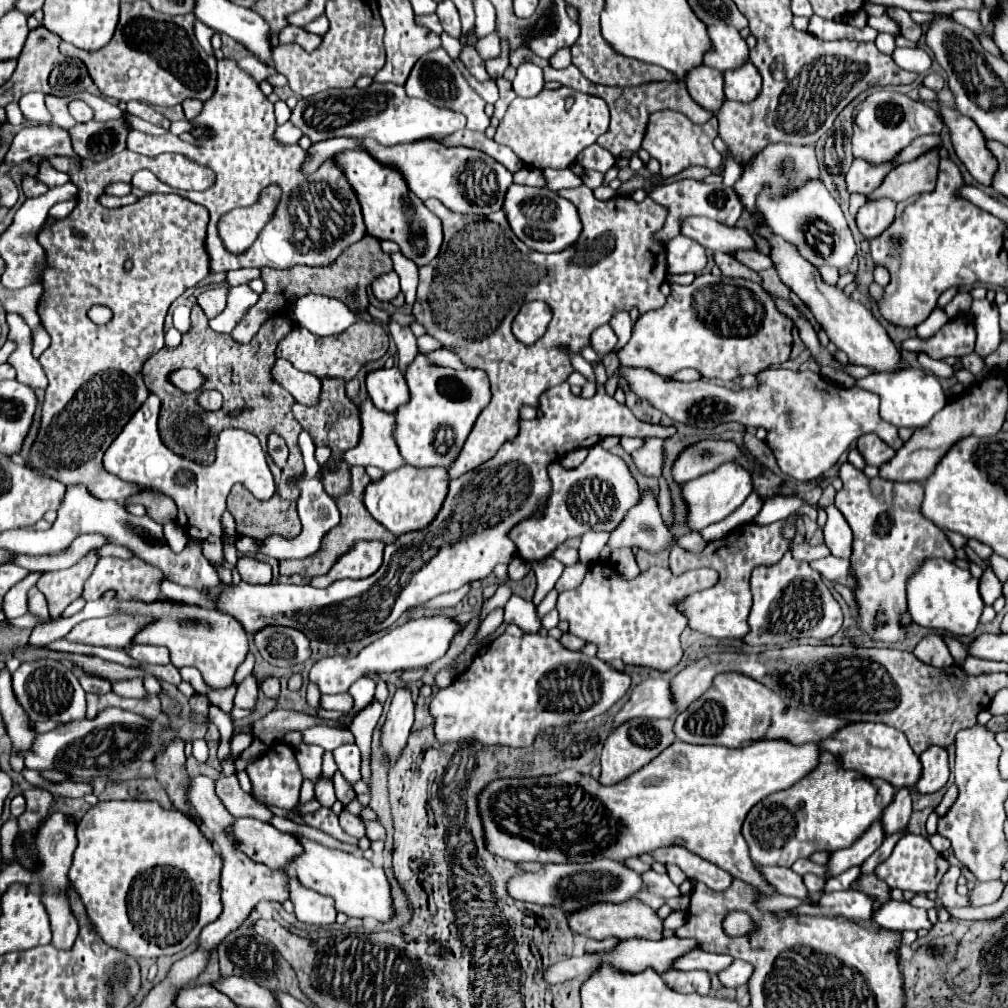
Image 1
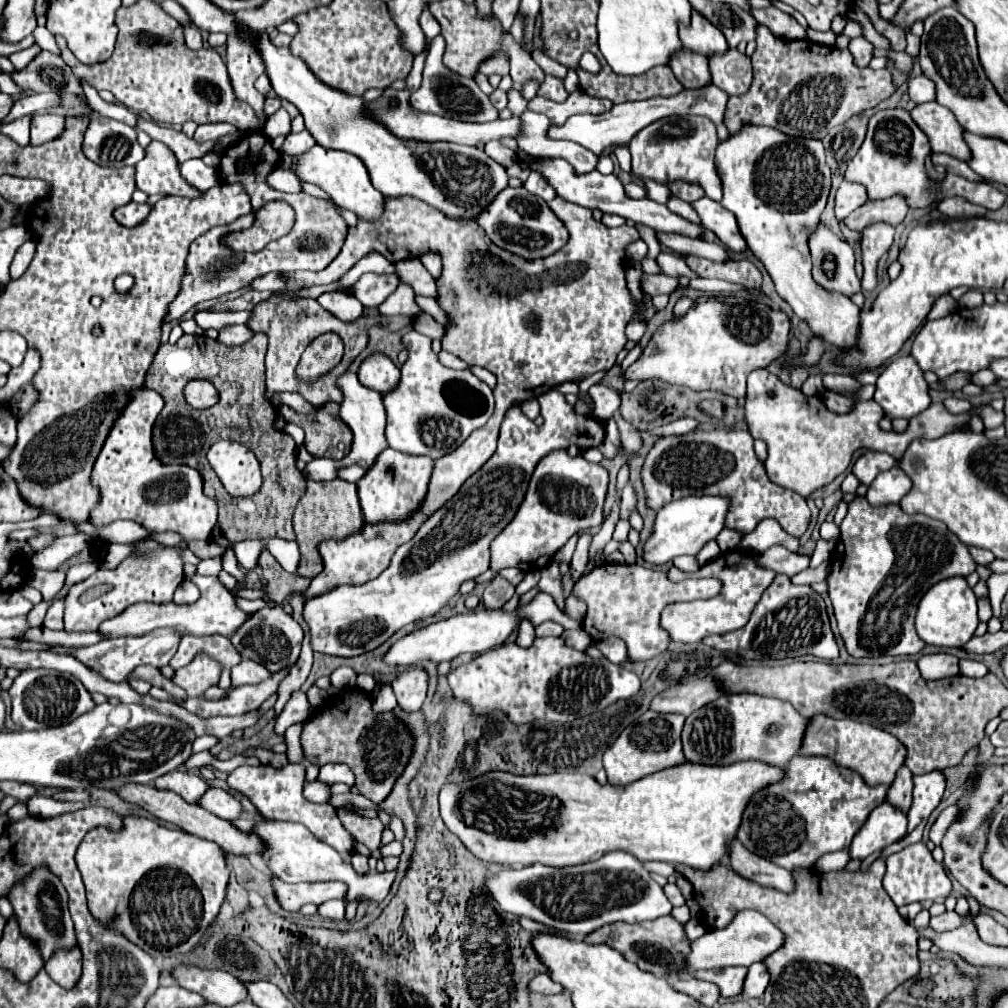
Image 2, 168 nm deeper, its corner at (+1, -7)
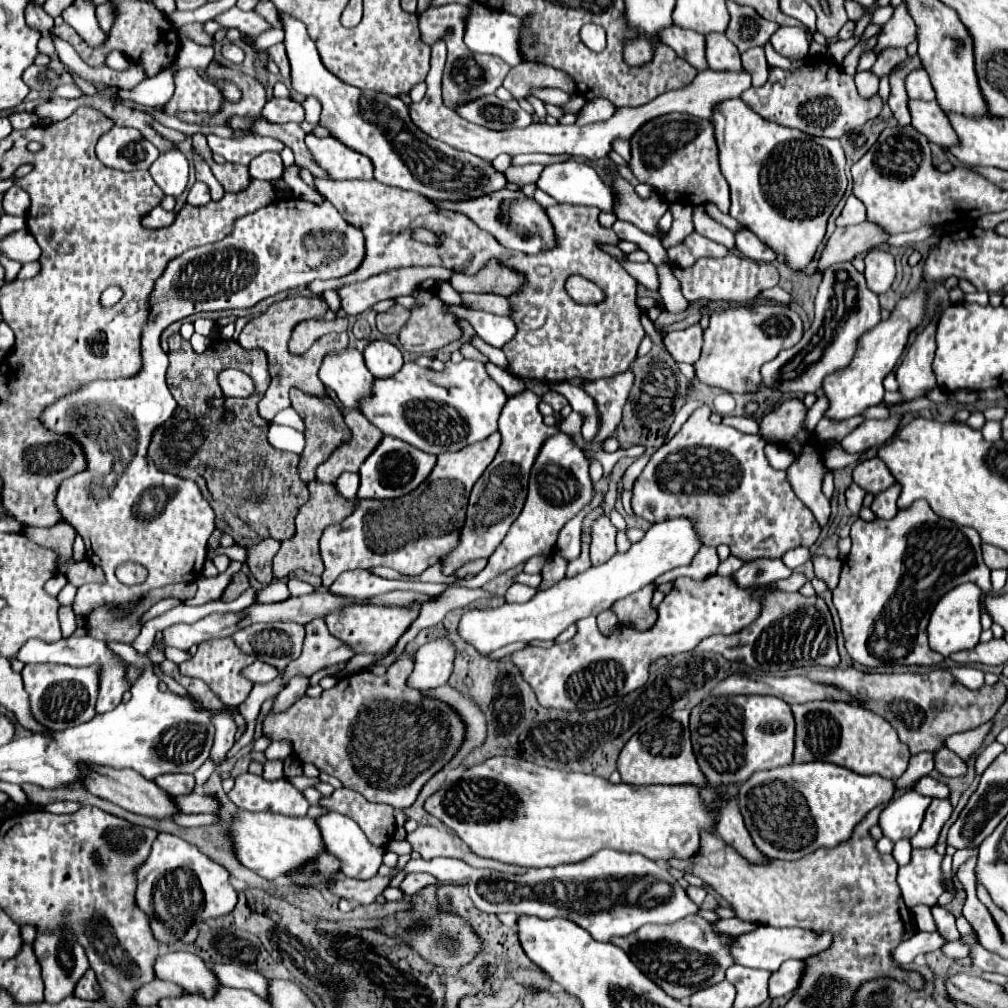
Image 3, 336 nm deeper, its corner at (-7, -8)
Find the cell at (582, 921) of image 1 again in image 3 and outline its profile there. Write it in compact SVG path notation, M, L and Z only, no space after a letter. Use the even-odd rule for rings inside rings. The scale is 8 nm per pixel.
M701 916L683 918L671 926L647 924L635 934L613 938L613 944L623 948L631 962L675 1000L687 1000L697 990L715 986L725 980L725 970L735 964L729 952L731 942L733 936L715 932L713 924Z

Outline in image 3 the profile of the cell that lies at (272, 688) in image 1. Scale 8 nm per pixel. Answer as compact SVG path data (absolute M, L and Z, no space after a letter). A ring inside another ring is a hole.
M253 662L251 666L247 666L247 670L243 670L243 676L249 678L253 684L257 682L271 682L275 676L279 674L279 670L275 666L269 666L265 662Z

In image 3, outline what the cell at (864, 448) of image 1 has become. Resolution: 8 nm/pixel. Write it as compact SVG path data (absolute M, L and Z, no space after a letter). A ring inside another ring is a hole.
M873 456L857 464L857 468L853 470L853 482L859 484L865 492L877 496L879 492L887 490L887 486L893 486L895 478L891 478L891 472L883 464L883 460Z

